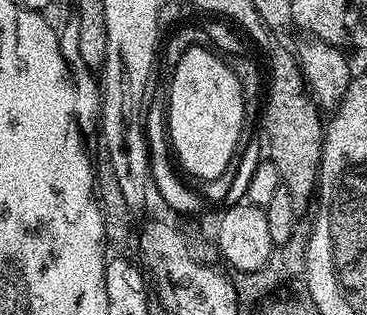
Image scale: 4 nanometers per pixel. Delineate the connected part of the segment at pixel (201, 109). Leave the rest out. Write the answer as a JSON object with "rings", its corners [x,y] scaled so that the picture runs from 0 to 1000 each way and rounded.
{"rings":[[[556,143],[507,156],[480,213],[466,216],[469,267],[452,298],[458,438],[474,448],[474,473],[490,476],[493,533],[504,546],[512,540],[534,575],[594,562],[627,511],[646,502],[659,454],[654,425],[665,416],[665,283],[649,270],[649,244],[629,210],[589,181],[591,165]]]}

